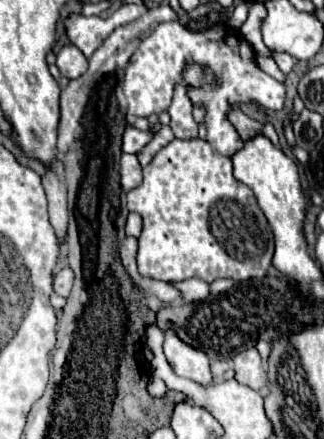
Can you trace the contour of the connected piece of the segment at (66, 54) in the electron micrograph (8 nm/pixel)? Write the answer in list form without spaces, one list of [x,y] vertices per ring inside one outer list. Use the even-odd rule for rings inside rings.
[[[65,45],[57,53],[57,67],[59,67],[63,77],[77,79],[87,69],[87,57],[75,45]]]

